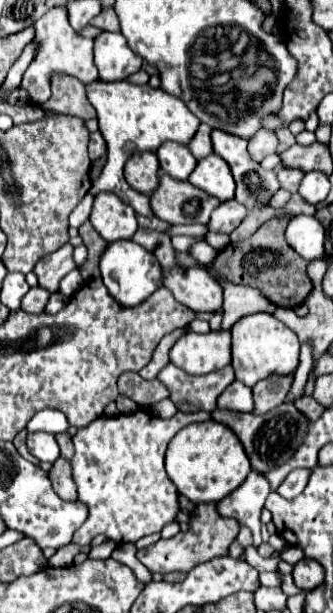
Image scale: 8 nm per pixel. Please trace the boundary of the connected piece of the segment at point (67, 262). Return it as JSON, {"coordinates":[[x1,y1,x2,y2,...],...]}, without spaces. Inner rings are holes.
{"coordinates":[[63,245,55,253,49,253,37,261,33,271,39,279,39,285,49,293,55,293,59,289,61,279,77,267,71,253,73,253,73,245]]}

